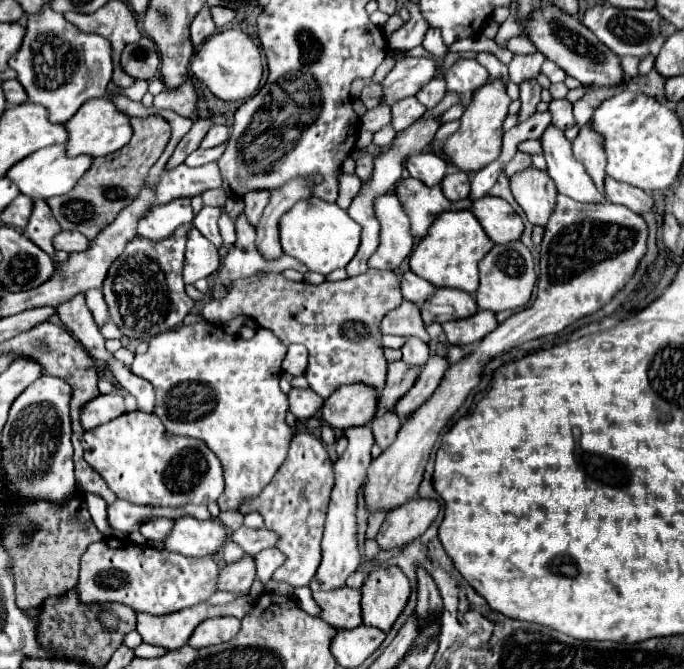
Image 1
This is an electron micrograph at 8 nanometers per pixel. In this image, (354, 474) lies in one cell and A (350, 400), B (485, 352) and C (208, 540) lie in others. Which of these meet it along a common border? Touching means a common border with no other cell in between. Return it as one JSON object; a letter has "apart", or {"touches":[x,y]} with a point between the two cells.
{"A":{"touches":[356,426]},"B":{"touches":[366,473]},"C":"apart"}

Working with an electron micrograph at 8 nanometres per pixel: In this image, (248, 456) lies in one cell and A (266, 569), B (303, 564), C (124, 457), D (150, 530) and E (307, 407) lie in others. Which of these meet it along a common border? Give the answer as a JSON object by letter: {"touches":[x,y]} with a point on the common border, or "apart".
{"A":"apart","B":{"touches":[273,476]},"C":{"touches":[201,441]},"D":"apart","E":{"touches":[287,403]}}

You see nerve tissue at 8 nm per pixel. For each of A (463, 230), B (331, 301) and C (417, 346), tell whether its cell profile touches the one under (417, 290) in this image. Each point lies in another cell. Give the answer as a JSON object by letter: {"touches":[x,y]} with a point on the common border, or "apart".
{"A":{"touches":[423,278]},"B":{"touches":[400,289]},"C":"apart"}

